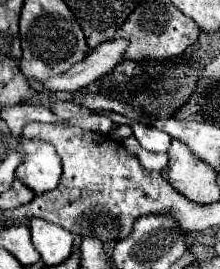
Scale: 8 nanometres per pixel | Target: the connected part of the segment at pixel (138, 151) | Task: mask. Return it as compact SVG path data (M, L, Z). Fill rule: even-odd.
M134 135L128 137L128 139L124 139L122 145L142 163L144 171L150 171L150 173L152 173L152 171L158 171L158 173L162 173L162 171L166 169L166 165L168 165L168 155L166 155L166 153L150 153L150 151L146 151L146 149L136 141Z

